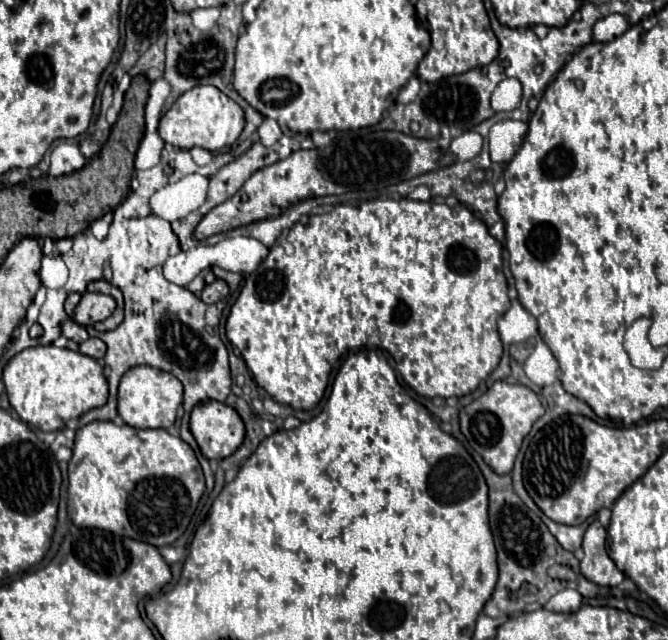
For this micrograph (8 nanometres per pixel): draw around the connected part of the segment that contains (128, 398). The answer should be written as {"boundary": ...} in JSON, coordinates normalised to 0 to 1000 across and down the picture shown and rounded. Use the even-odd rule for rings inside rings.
{"boundary":[[[201,572],[183,591],[177,603],[177,647],[198,669],[254,669],[263,656],[263,641],[272,631],[269,594],[231,572]]]}

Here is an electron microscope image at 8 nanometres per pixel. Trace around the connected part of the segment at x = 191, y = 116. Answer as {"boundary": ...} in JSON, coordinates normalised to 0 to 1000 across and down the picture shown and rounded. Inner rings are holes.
{"boundary":[[[290,134],[275,144],[240,184],[237,209],[246,222],[266,231],[308,231],[314,238],[344,228],[356,219],[365,203],[365,172],[344,156],[323,134]]]}

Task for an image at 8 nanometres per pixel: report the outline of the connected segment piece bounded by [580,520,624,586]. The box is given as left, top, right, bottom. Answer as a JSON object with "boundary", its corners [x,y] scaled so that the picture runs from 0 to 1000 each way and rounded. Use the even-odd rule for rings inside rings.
{"boundary":[[[895,813],[880,822],[871,859],[874,872],[868,878],[868,891],[883,909],[898,916],[925,916],[934,906],[934,897],[922,888],[907,863],[907,825]]]}

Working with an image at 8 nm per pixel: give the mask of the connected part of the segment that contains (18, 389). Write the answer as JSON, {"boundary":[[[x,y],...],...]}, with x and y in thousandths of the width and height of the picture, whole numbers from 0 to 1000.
{"boundary":[[[51,541],[24,553],[3,584],[15,634],[30,656],[63,675],[87,675],[102,656],[123,650],[126,644],[159,631],[162,603],[153,584],[153,572],[144,563],[84,541]]]}

